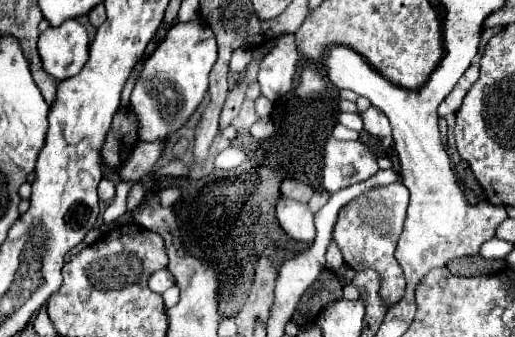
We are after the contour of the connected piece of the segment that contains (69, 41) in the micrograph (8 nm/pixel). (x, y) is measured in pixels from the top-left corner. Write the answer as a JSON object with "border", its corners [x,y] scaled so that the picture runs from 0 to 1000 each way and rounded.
{"border":[[[132,56],[117,80],[78,98],[74,157],[85,211],[105,234],[144,228],[171,181],[171,98],[148,56]]]}

